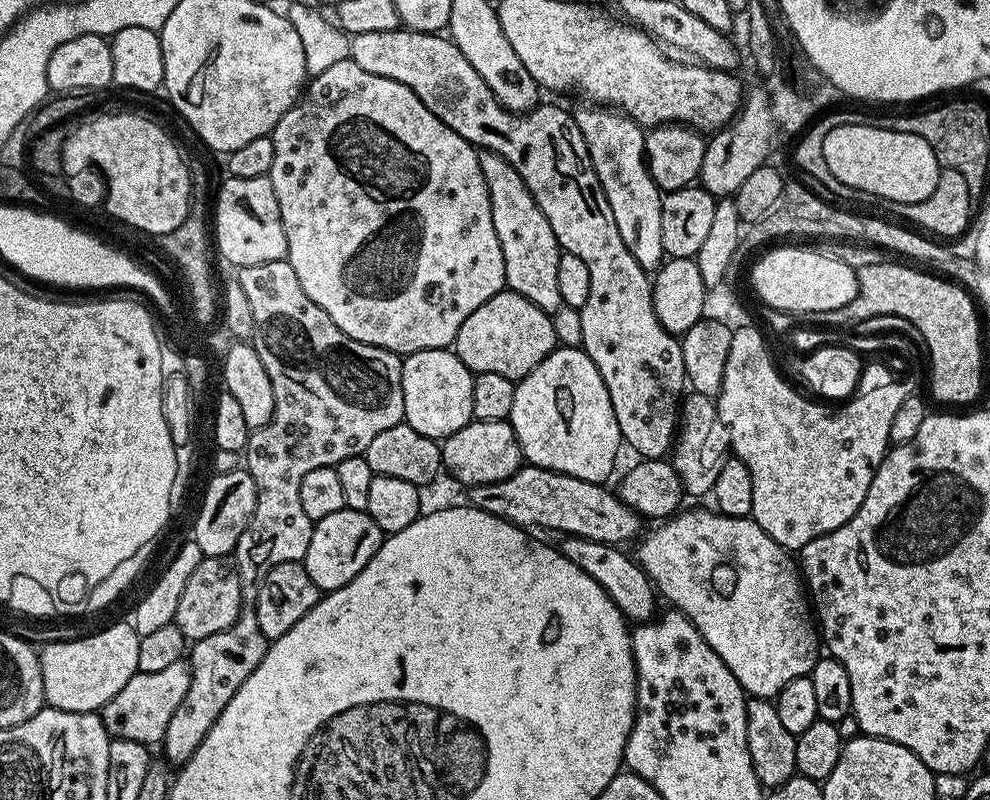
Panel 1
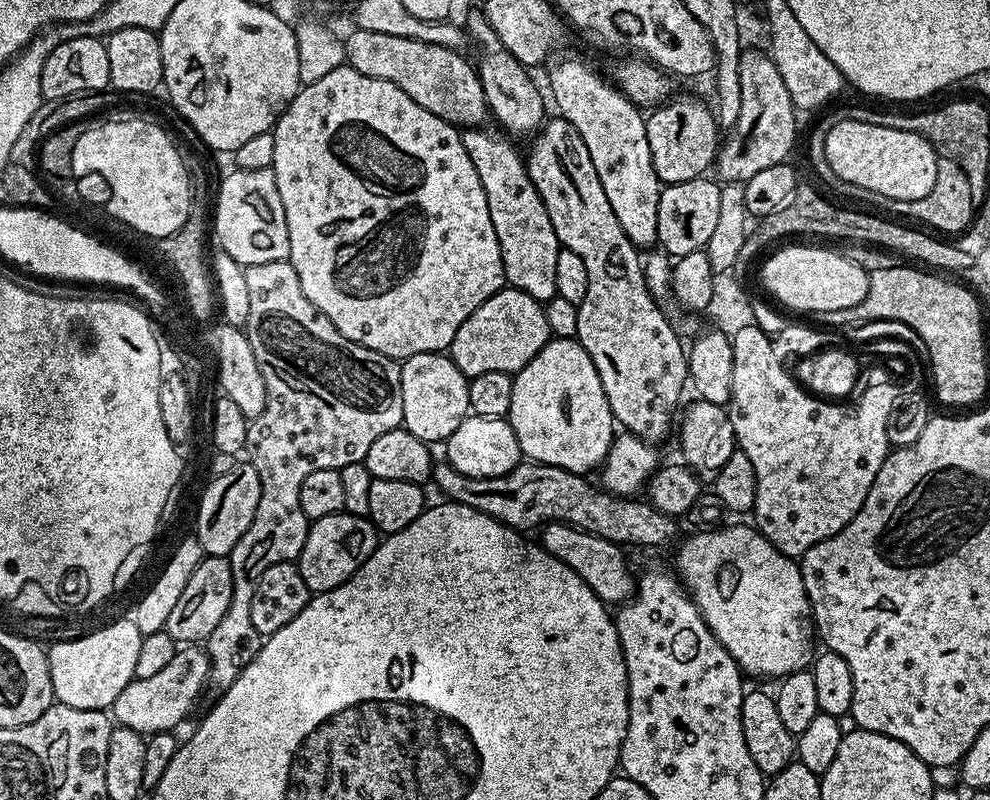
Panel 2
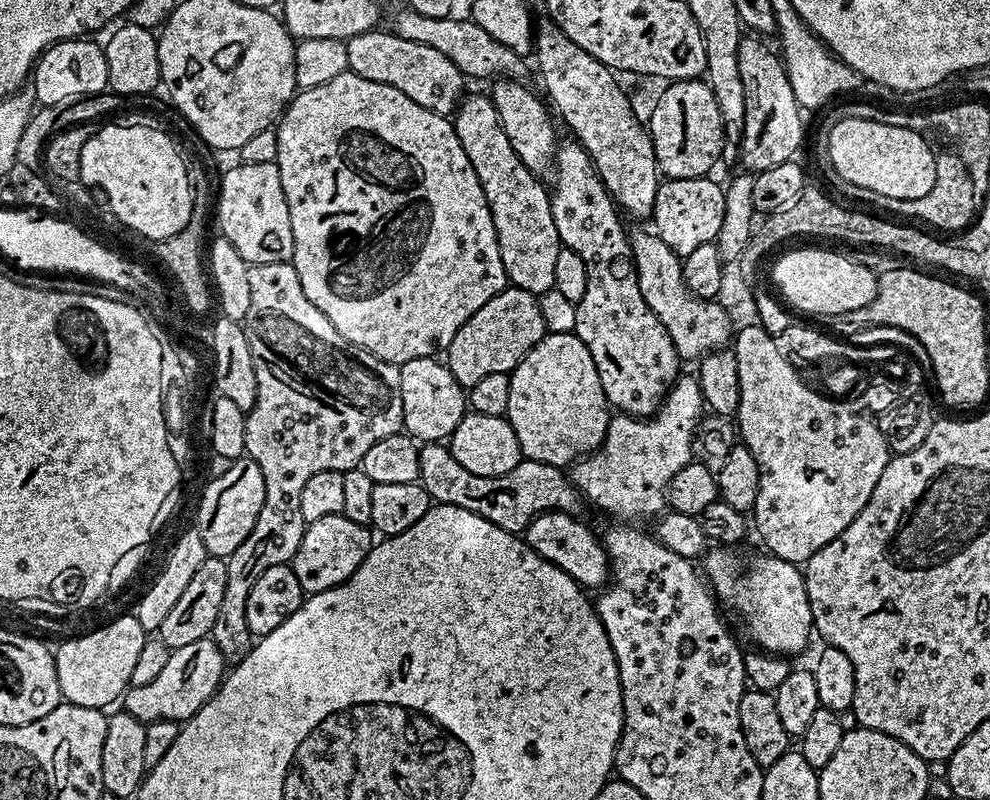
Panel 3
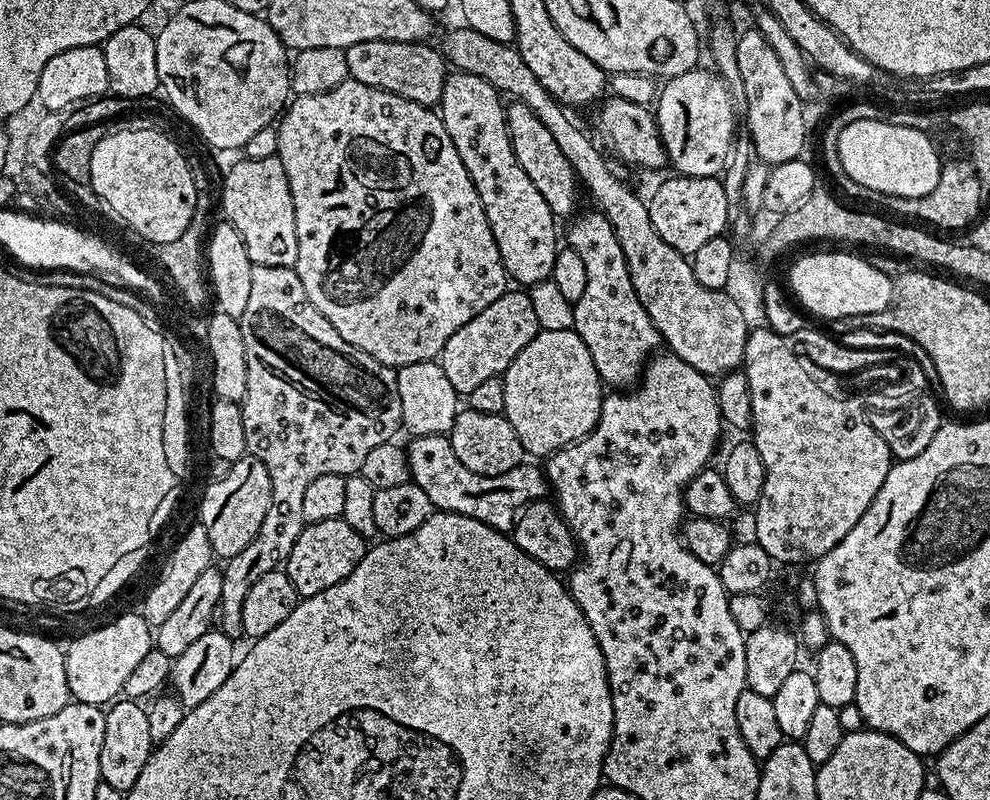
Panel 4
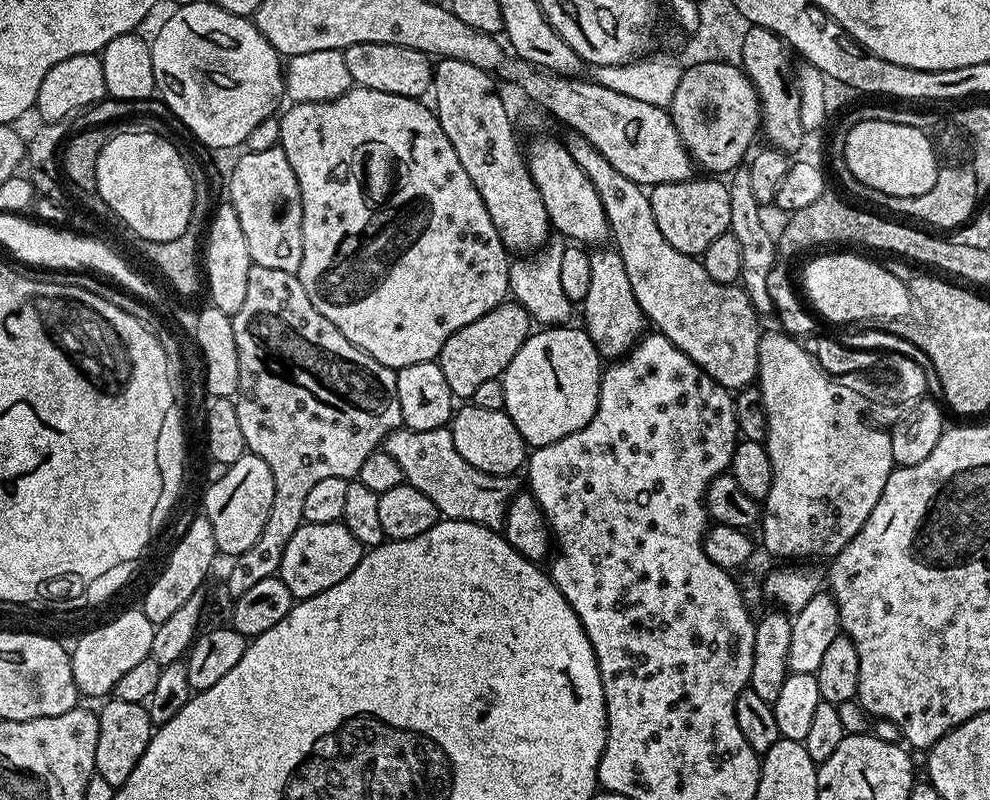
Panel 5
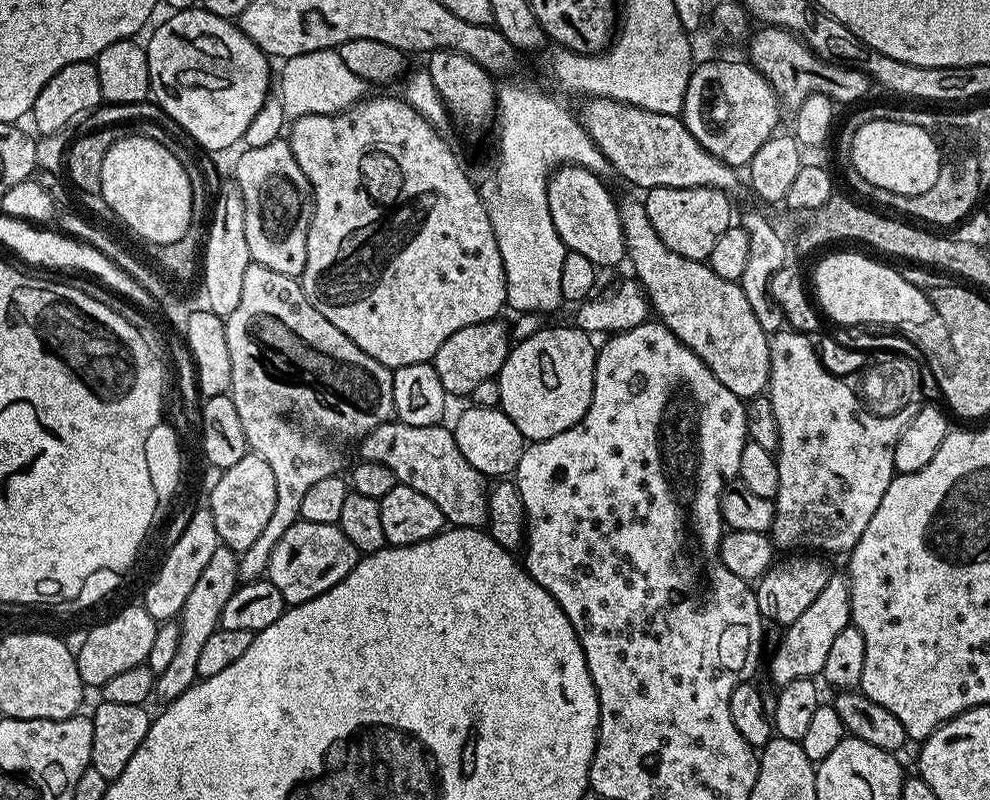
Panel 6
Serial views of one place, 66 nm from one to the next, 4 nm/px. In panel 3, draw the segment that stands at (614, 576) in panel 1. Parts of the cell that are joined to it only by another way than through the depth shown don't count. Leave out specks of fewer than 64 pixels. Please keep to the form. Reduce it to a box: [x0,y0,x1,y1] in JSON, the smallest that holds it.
[522,512,610,590]

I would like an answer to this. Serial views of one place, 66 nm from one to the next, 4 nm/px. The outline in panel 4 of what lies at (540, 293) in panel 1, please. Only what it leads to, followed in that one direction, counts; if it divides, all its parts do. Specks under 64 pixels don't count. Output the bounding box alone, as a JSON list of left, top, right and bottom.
[438,70,558,285]

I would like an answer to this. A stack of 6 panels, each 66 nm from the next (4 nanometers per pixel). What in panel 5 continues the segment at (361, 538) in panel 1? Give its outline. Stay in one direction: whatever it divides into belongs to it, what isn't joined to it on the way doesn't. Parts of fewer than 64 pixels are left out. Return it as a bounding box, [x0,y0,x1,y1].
[279,522,366,601]

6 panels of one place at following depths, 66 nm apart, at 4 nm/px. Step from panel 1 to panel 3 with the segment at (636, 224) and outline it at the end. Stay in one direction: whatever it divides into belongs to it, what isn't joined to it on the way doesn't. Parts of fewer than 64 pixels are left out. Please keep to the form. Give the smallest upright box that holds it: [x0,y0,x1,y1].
[534,18,662,217]

